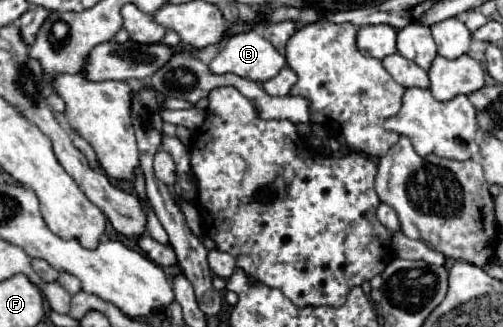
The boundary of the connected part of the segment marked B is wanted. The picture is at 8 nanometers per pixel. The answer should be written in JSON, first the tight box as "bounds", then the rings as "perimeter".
{"bounds":[208,29,286,83],"perimeter":[[[256,29],[238,33],[226,39],[222,51],[208,65],[212,73],[234,73],[258,83],[266,83],[278,75],[286,65],[284,55],[280,55],[270,41],[266,41]]]}

